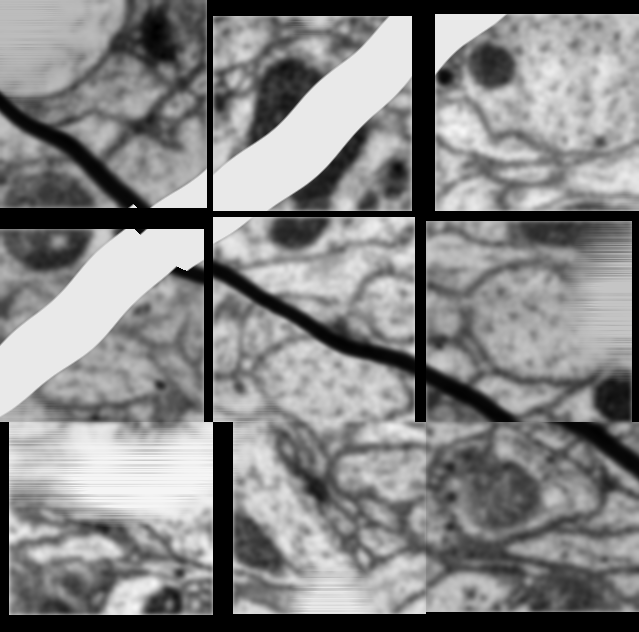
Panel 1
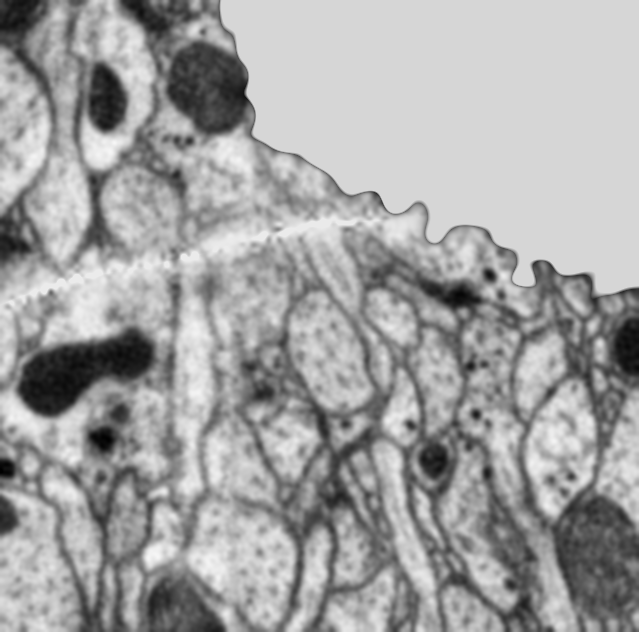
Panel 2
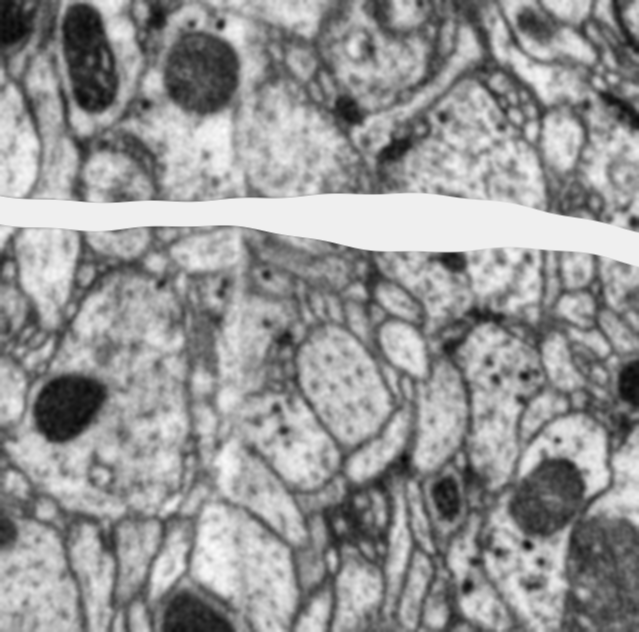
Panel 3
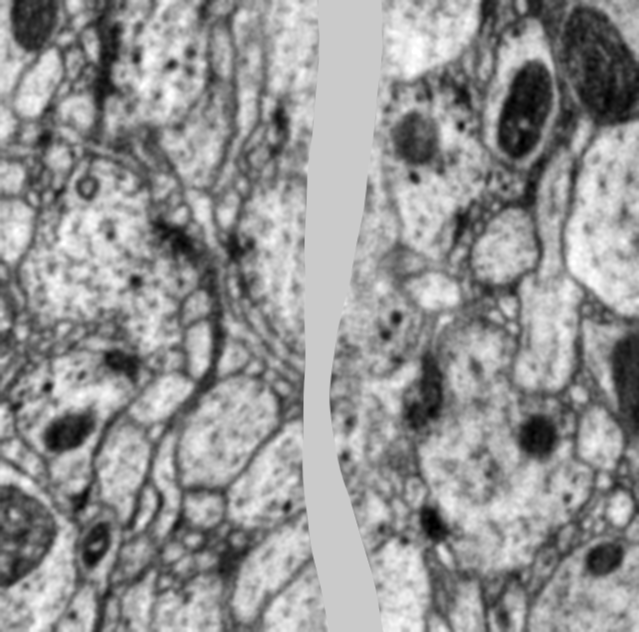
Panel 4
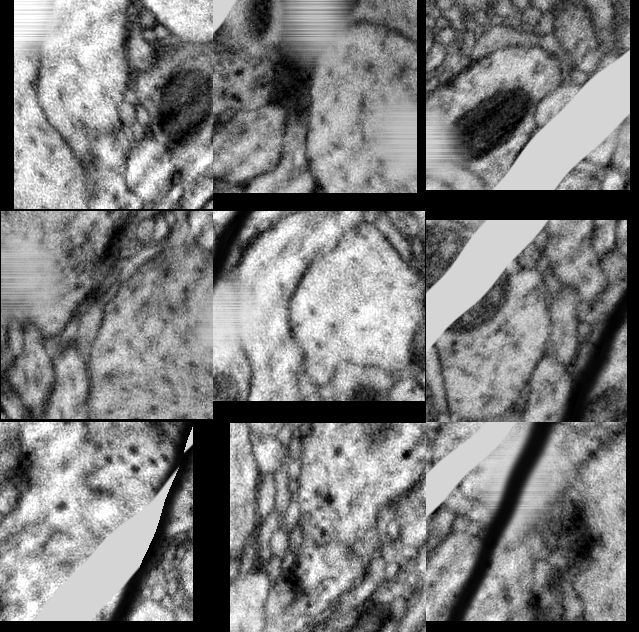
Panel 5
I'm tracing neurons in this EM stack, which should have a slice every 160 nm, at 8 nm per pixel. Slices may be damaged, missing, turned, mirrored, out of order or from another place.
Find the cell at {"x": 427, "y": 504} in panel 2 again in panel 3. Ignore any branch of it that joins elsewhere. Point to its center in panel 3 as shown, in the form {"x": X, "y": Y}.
{"x": 420, "y": 528}

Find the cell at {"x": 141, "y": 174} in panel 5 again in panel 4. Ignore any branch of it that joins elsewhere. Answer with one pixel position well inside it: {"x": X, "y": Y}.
{"x": 602, "y": 441}

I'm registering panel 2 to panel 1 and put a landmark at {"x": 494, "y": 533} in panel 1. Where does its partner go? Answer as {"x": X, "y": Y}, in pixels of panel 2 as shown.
{"x": 519, "y": 473}

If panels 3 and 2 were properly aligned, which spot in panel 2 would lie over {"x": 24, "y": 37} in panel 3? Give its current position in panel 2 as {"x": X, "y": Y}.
{"x": 34, "y": 40}

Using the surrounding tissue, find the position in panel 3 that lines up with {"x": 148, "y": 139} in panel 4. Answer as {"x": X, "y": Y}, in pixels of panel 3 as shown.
{"x": 417, "y": 73}

